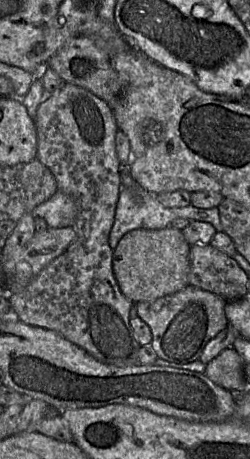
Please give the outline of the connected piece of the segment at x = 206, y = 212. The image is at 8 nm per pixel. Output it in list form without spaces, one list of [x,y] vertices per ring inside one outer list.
[[[134,184],[132,187],[122,187],[116,205],[114,224],[109,235],[109,246],[114,250],[120,239],[131,230],[166,228],[177,218],[208,222],[217,232],[223,232],[218,207],[201,209],[190,204],[185,207],[167,208],[158,201],[156,194],[149,193],[139,184]]]

